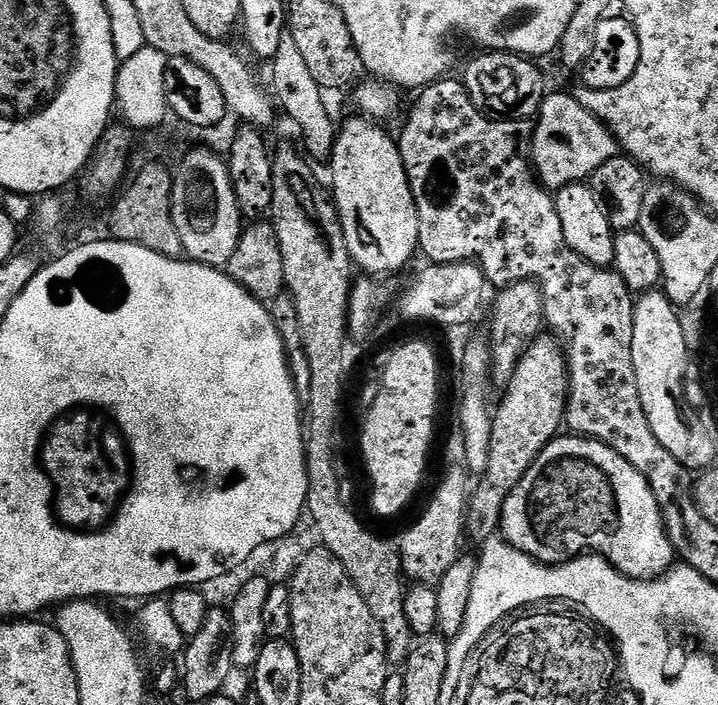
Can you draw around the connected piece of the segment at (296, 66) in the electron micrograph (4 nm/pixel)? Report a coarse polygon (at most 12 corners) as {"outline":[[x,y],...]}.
{"outline":[[291,29],[272,59],[279,107],[309,157],[329,159],[338,126]]}

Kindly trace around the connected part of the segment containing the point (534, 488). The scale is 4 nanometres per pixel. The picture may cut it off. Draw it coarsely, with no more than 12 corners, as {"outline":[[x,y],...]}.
{"outline":[[560,434],[502,506],[540,564],[603,556],[635,580],[674,564],[647,478]]}

